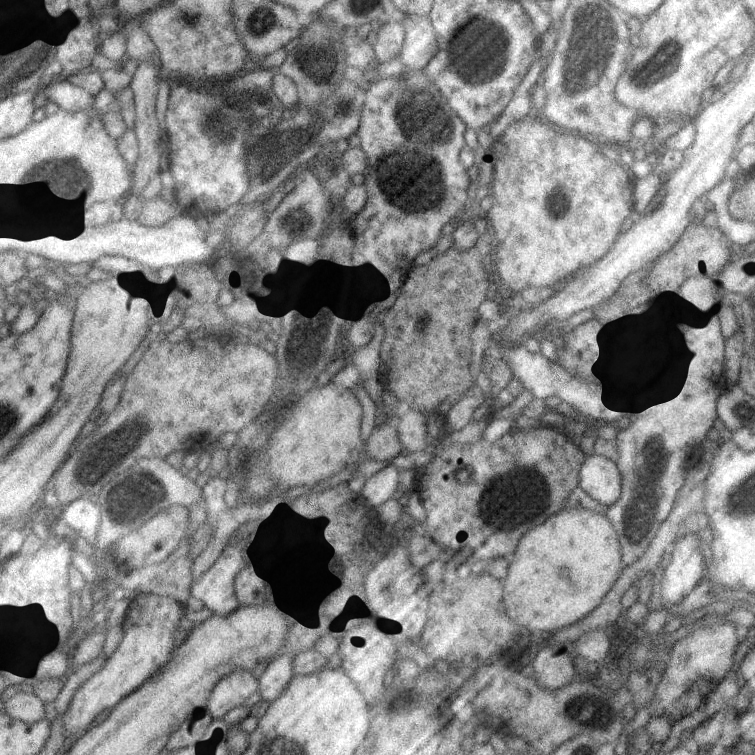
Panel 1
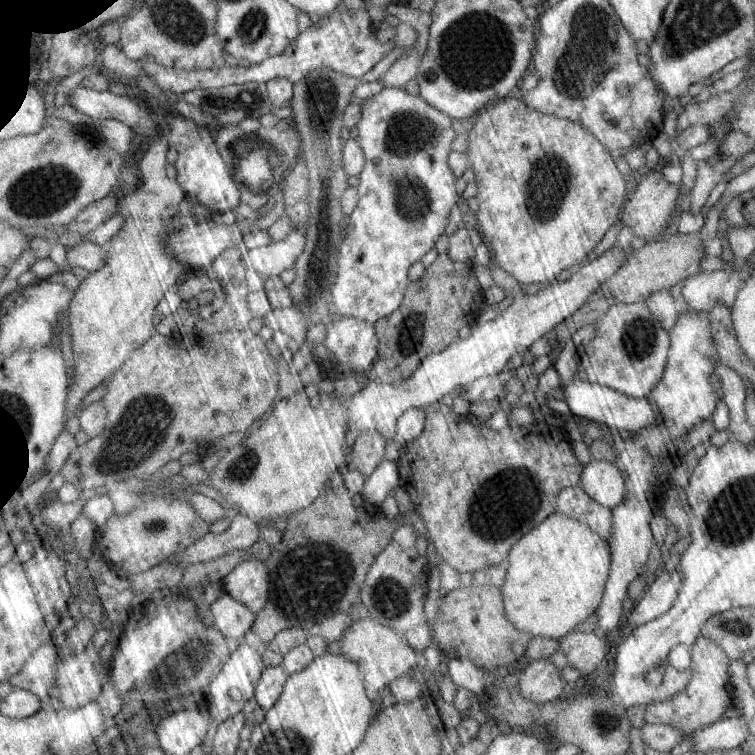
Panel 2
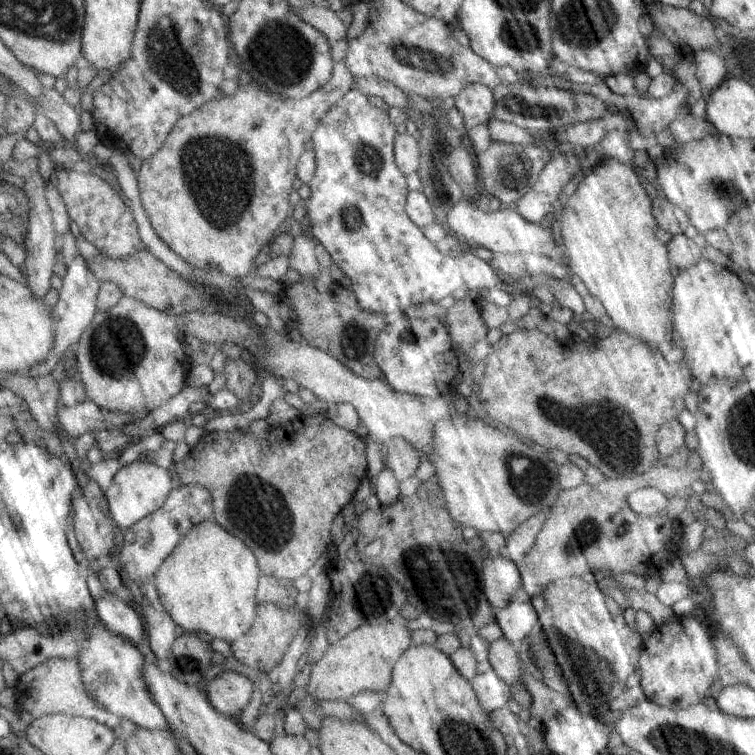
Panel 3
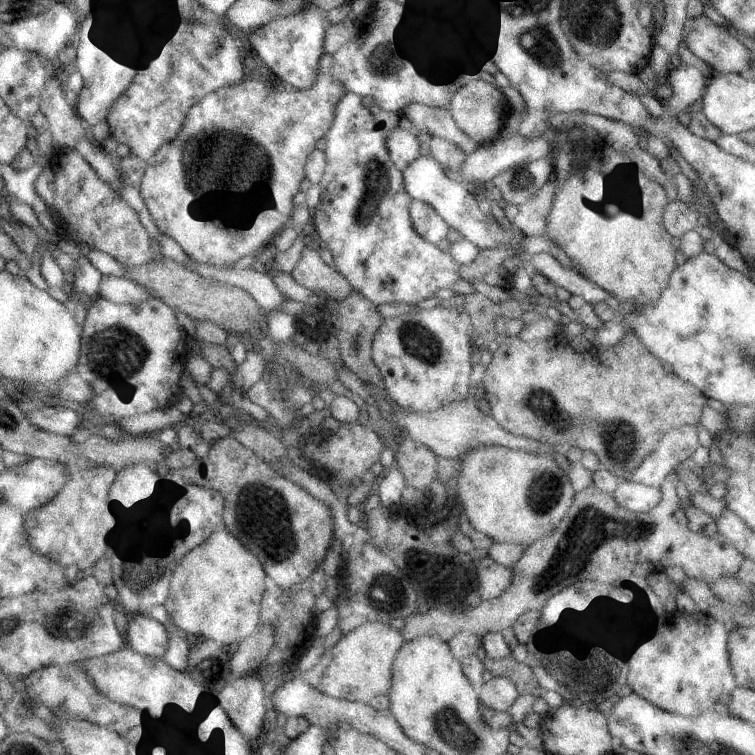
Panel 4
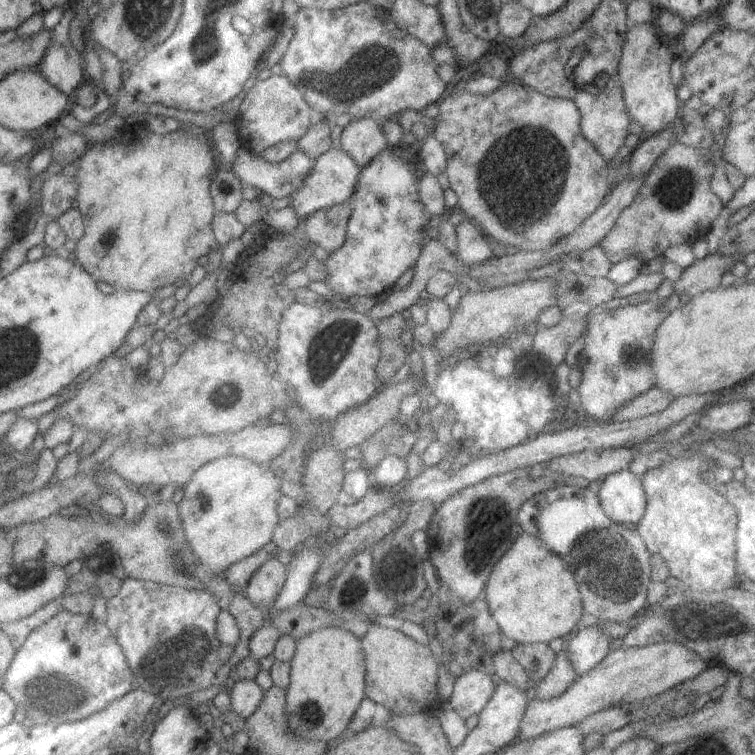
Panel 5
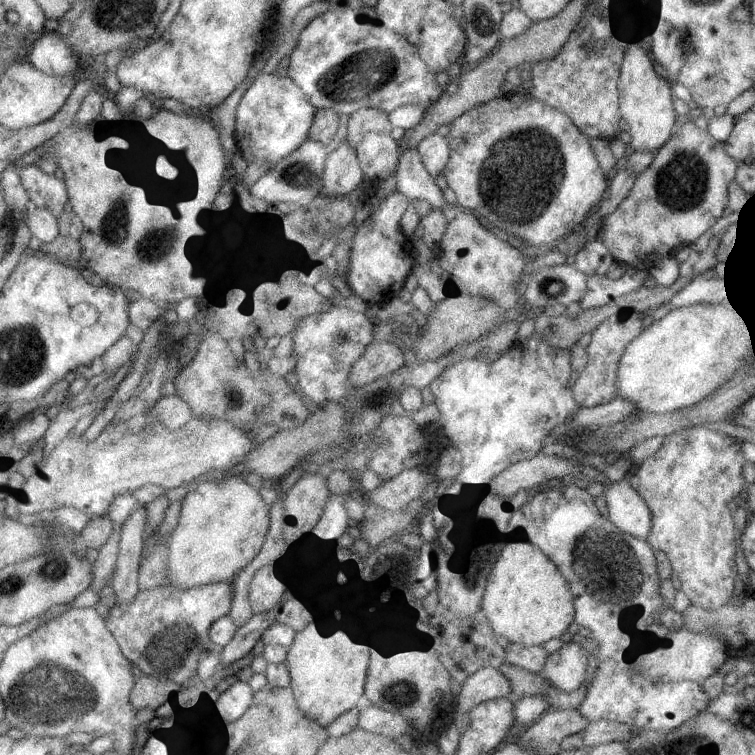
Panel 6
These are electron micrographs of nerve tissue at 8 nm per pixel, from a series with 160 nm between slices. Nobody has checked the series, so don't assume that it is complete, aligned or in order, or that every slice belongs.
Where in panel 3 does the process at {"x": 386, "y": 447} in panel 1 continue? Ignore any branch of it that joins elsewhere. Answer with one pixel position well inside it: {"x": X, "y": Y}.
{"x": 403, "y": 458}

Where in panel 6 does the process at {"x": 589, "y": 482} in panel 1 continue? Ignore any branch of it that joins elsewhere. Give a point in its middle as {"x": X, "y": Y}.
{"x": 625, "y": 509}

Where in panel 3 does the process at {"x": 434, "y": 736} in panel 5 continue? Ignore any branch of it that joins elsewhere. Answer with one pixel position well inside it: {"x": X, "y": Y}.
{"x": 292, "y": 751}

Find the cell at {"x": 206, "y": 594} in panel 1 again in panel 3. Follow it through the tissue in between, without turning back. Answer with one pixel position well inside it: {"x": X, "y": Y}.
{"x": 517, "y": 619}

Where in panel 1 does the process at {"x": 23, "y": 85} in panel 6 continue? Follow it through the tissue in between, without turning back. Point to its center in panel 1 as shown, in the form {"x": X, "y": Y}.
{"x": 0, "y": 120}

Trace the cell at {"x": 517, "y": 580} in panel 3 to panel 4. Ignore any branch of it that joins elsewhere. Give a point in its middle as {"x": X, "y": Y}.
{"x": 494, "y": 579}

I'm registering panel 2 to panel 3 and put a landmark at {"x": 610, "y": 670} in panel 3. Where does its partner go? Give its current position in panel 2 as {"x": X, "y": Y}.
{"x": 144, "y": 670}

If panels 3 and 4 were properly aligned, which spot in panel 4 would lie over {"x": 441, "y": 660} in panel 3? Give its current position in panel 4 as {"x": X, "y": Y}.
{"x": 441, "y": 660}

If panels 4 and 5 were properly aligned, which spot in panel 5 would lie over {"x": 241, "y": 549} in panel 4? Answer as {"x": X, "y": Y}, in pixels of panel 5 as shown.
{"x": 513, "y": 549}

